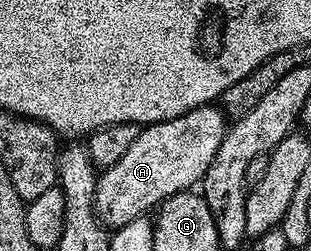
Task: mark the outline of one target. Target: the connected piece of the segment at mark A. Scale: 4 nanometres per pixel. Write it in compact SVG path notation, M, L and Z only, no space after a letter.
M215 104L199 106L195 110L185 112L185 116L177 116L168 122L144 125L137 140L129 144L129 152L125 152L125 156L121 156L117 164L98 175L95 183L95 213L99 215L100 222L107 228L124 226L129 224L129 220L137 220L154 211L166 198L190 191L194 182L195 185L202 183L209 164L213 164L213 156L217 156L221 148L221 140L227 134L228 125L228 119L222 109Z

